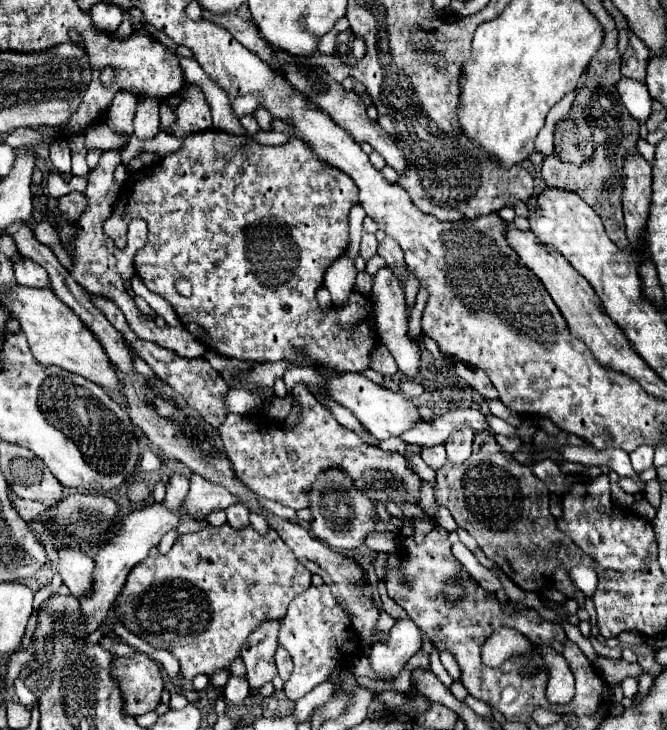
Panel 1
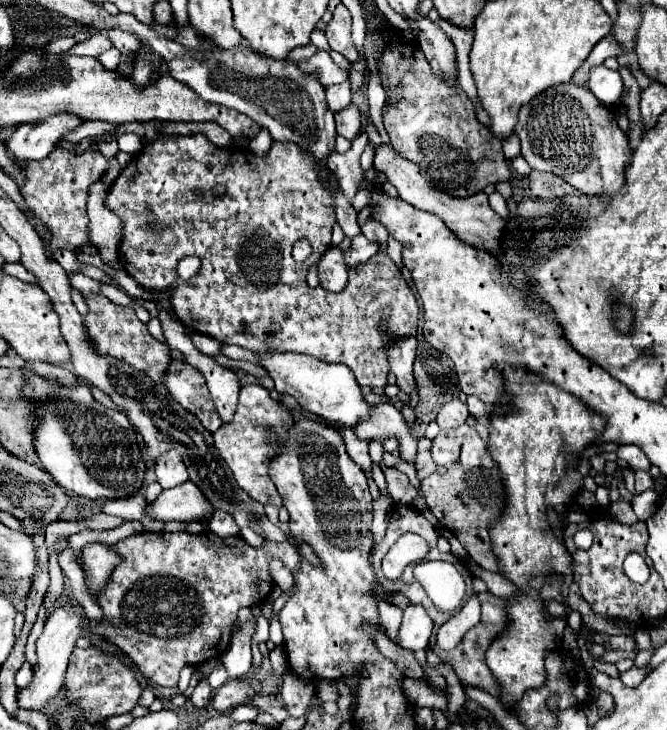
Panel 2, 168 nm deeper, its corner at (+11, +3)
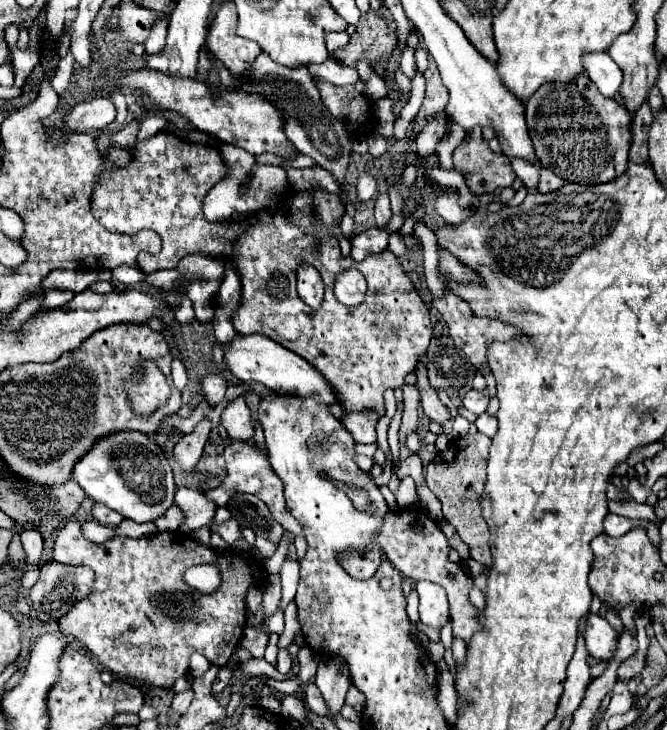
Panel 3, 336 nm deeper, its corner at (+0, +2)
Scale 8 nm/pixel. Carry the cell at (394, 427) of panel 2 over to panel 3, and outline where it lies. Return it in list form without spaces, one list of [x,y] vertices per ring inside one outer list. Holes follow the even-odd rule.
[[[374,410],[350,412],[342,418],[342,424],[354,436],[356,444],[372,444],[372,442],[376,442],[378,418],[380,416]]]

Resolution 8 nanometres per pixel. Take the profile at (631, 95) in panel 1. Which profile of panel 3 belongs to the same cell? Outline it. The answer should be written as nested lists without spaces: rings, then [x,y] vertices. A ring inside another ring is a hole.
[[[606,52],[586,54],[584,70],[586,70],[586,76],[598,86],[598,90],[604,96],[614,98],[620,92],[622,70],[620,70],[620,66],[616,66],[616,62]]]

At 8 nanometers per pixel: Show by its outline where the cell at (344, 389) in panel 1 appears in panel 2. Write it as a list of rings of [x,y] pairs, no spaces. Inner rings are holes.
[[[271,351],[271,353],[257,353],[257,357],[259,357],[259,365],[267,369],[269,377],[275,381],[275,389],[279,393],[295,397],[295,401],[303,409],[327,421],[335,421],[339,425],[351,427],[357,423],[357,419],[365,419],[371,411],[371,407],[363,401],[361,387],[357,385],[351,369],[345,365],[329,365],[329,363],[323,363],[309,355],[299,355],[299,353],[273,353]]]

